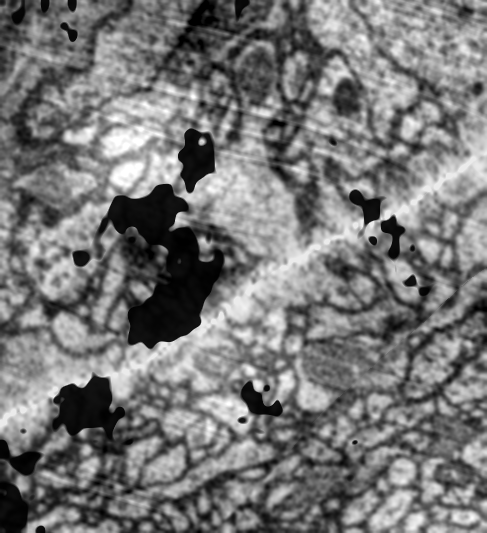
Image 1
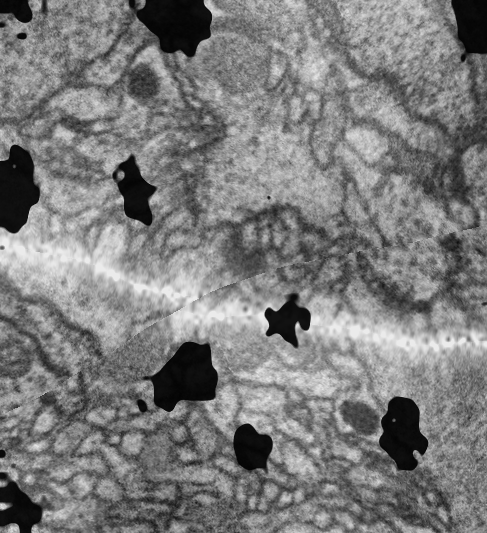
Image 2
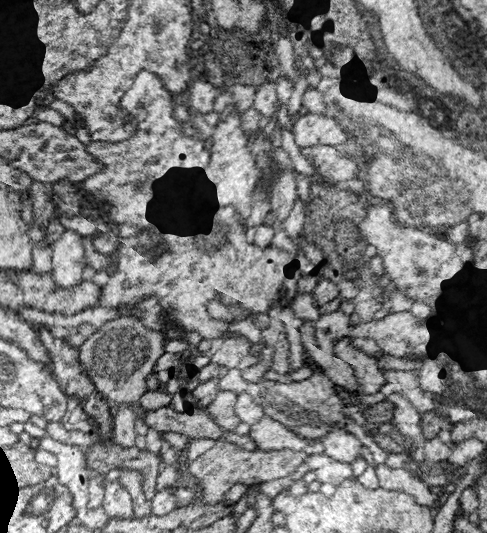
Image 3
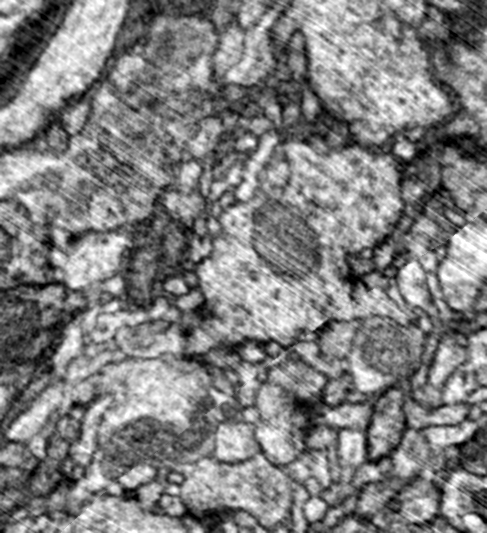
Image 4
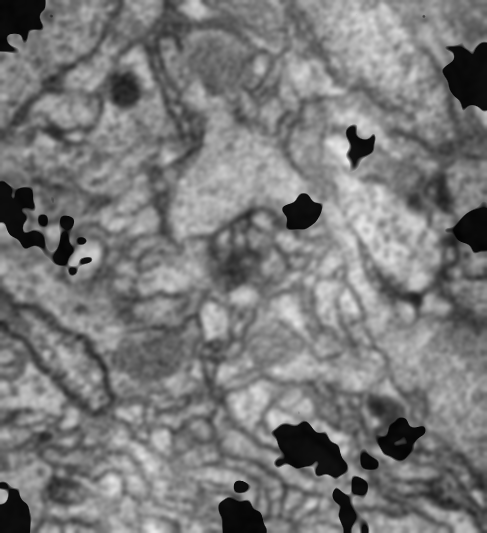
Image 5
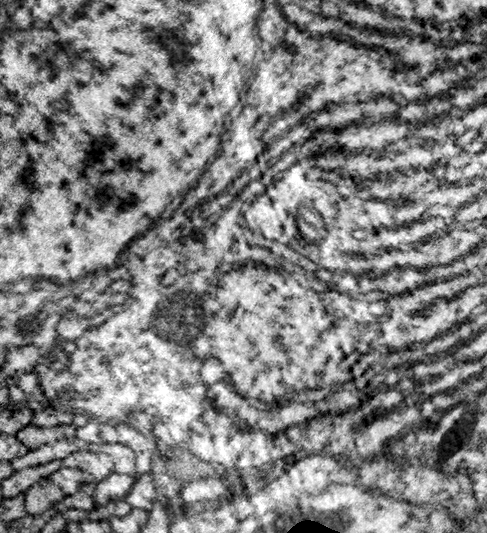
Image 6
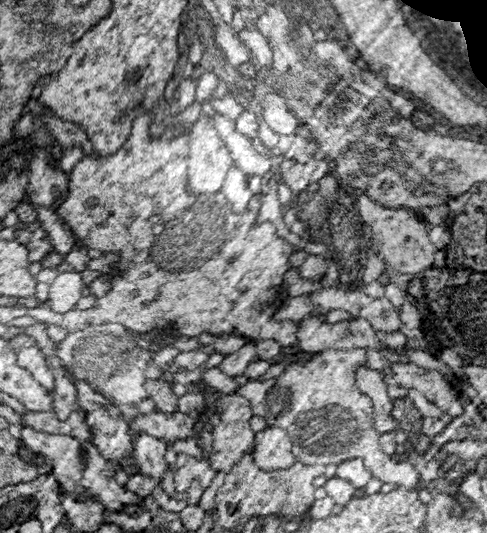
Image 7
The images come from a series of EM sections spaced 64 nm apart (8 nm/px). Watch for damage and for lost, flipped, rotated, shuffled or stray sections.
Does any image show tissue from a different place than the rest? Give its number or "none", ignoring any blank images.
6

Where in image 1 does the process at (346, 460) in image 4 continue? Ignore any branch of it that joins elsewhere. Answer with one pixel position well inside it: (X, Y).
(377, 403)

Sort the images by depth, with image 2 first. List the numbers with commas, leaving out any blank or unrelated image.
2, 5, 1, 3, 7, 4

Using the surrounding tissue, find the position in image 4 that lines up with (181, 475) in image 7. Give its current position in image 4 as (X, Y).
(325, 464)

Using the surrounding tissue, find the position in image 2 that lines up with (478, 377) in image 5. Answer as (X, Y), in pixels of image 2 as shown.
(462, 389)

